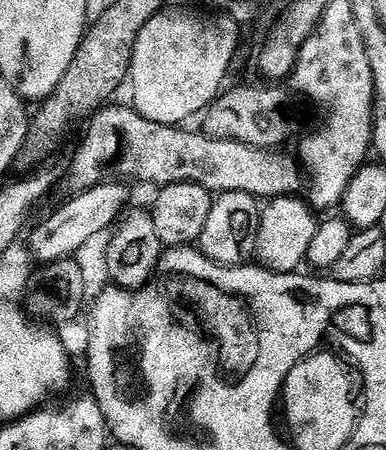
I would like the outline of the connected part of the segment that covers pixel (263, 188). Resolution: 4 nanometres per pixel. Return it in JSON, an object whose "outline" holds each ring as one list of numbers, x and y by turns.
{"outline":[[139,113,135,117,135,125,133,125,133,131,129,133,129,137,125,137,125,141,121,137,121,141,115,143,113,155,103,163,103,166,107,171,117,167,121,176,132,177,135,181,144,181,147,185,155,185,154,187,176,185,182,181,188,181,194,185,205,187,215,195,249,193,256,199,274,199,298,194,298,189,305,185,304,170,301,168,300,162,294,156,291,157,286,157,283,151,258,149,236,141,215,141,199,131,190,133,187,127,153,123]]}

